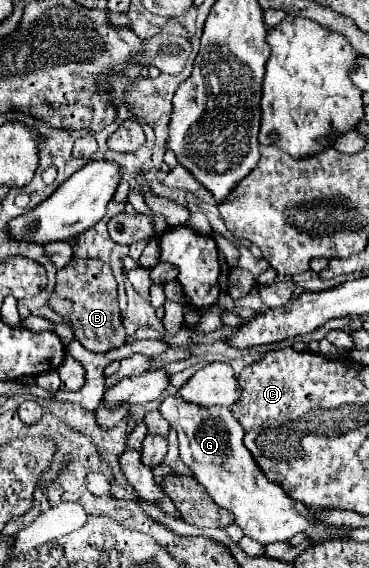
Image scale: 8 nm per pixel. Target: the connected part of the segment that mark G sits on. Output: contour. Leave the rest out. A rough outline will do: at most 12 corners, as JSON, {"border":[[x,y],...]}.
{"border":[[166,397],[180,459],[262,545],[320,529],[268,483],[230,409]]}

